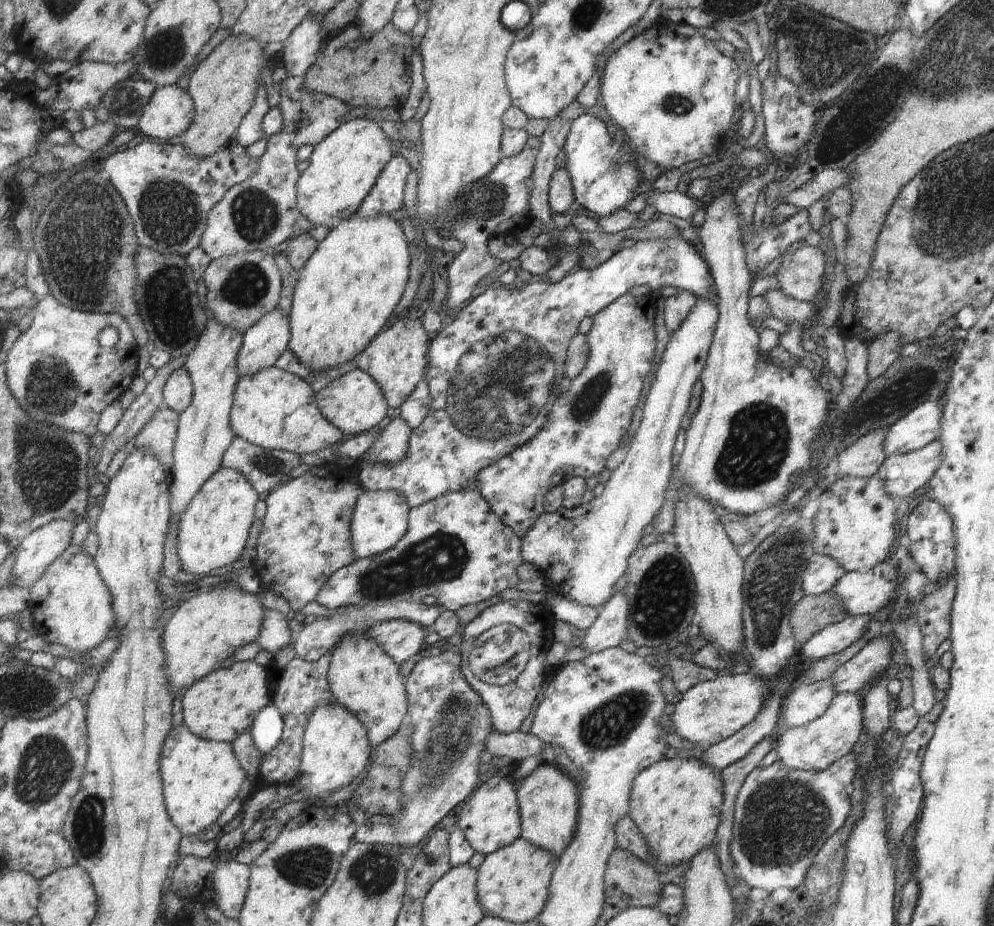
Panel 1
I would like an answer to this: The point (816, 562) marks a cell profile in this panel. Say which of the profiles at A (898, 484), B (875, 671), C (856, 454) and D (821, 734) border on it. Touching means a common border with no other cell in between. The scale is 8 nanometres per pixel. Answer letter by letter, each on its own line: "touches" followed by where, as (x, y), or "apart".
A: apart
B: apart
C: apart
D: apart

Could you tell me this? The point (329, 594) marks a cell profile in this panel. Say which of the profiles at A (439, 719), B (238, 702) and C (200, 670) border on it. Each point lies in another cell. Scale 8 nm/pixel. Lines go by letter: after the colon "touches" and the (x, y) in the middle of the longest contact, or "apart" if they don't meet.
A: apart
B: apart
C: apart

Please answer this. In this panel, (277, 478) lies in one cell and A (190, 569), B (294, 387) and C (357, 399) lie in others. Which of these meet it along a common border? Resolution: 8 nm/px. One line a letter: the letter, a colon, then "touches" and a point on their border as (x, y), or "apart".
A: touches (244, 477)
B: touches (265, 447)
C: apart

